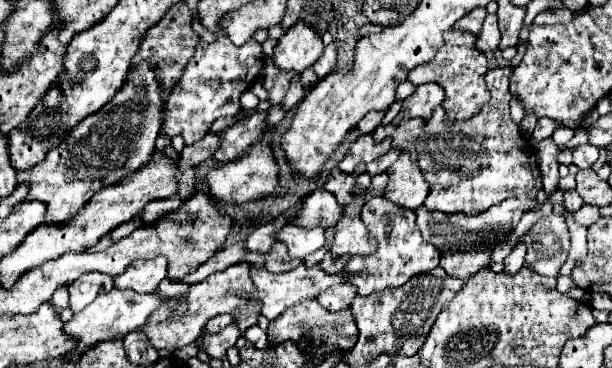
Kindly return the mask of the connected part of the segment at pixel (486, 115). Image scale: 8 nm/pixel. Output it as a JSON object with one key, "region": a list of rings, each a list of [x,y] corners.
{"region":[[[511,67],[491,69],[485,75],[491,101],[469,121],[447,123],[441,107],[437,107],[427,121],[415,147],[417,163],[431,187],[423,203],[429,211],[477,215],[499,205],[507,197],[537,197],[537,191],[543,187],[535,149],[509,115],[509,77]]]}

